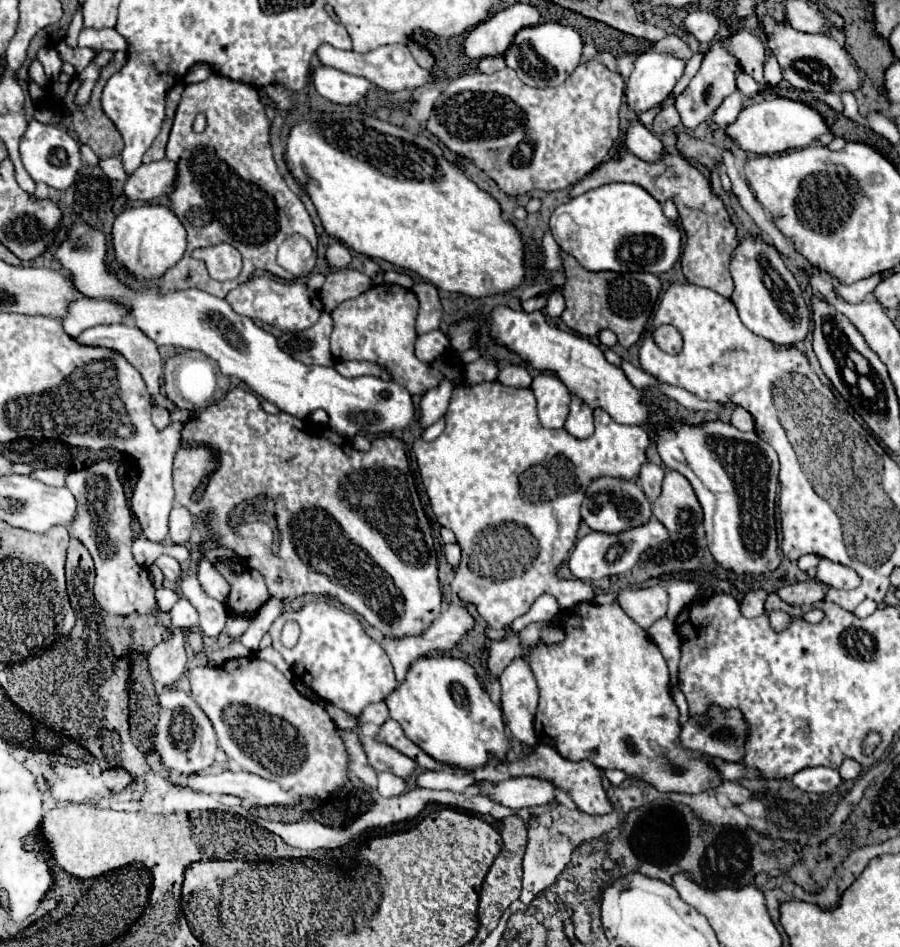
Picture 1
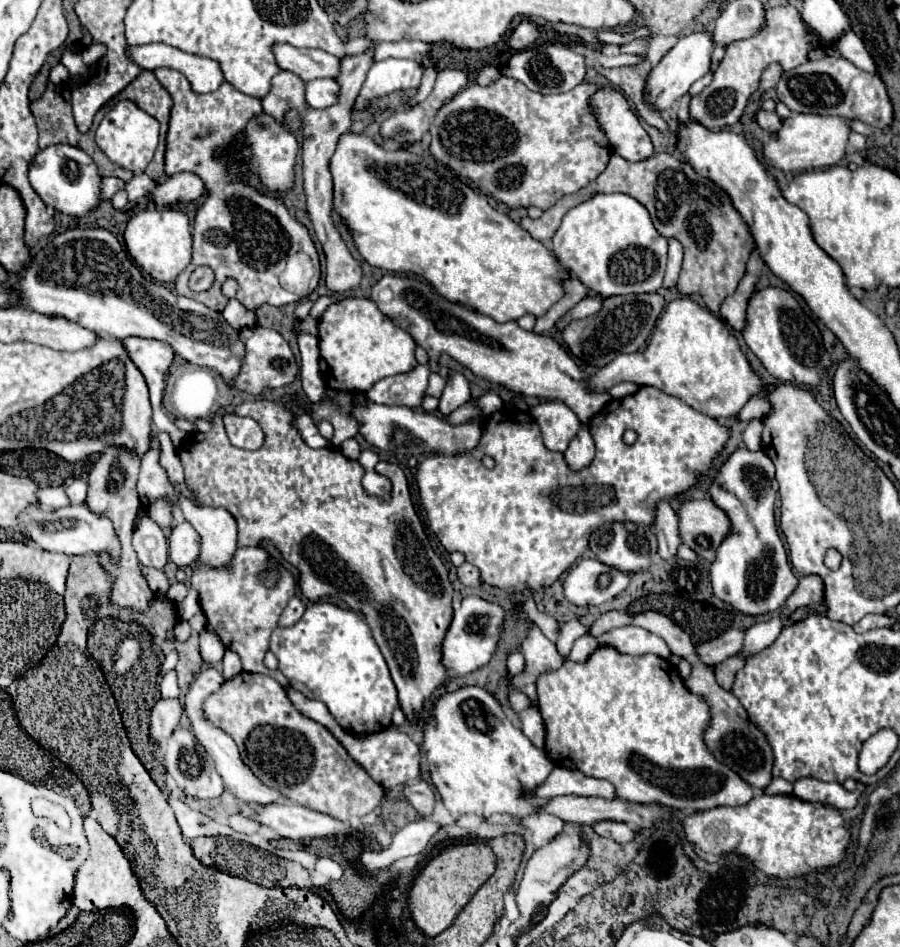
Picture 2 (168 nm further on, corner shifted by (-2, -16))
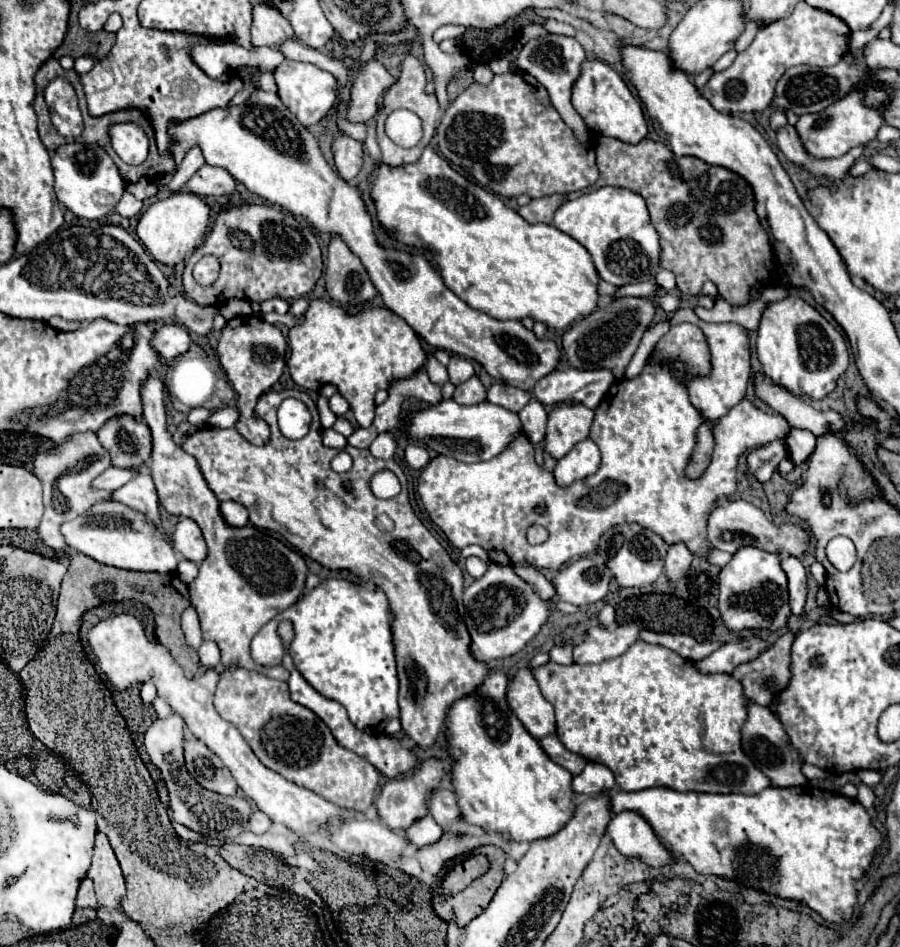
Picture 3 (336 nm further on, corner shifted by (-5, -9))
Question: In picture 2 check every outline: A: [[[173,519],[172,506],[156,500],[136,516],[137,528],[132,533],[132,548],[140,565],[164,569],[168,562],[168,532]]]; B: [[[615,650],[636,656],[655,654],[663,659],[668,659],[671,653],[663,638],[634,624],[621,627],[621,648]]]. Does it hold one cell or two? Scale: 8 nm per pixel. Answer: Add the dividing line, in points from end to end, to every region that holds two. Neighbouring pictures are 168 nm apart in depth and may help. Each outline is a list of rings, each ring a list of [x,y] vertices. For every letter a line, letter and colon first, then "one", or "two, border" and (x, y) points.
A: two, border (147, 508), (149, 516), (161, 528), (167, 530)
B: one

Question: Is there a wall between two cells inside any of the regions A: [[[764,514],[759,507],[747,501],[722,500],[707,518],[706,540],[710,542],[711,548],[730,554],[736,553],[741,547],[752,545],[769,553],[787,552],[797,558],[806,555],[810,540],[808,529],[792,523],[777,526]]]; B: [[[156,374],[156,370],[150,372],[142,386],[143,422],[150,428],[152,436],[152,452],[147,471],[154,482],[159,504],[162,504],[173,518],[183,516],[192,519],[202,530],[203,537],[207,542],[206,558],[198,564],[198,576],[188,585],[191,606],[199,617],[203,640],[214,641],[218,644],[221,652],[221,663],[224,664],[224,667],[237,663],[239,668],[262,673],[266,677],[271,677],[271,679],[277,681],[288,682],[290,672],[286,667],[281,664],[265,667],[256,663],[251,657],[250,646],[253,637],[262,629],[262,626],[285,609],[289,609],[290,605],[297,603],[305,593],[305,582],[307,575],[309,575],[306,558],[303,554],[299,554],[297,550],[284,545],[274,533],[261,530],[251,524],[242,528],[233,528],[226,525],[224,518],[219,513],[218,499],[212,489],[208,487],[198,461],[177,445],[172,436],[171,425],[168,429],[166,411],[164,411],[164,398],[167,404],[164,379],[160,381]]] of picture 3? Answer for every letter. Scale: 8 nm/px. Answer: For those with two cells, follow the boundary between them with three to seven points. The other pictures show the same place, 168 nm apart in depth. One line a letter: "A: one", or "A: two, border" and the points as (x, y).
A: one
B: one

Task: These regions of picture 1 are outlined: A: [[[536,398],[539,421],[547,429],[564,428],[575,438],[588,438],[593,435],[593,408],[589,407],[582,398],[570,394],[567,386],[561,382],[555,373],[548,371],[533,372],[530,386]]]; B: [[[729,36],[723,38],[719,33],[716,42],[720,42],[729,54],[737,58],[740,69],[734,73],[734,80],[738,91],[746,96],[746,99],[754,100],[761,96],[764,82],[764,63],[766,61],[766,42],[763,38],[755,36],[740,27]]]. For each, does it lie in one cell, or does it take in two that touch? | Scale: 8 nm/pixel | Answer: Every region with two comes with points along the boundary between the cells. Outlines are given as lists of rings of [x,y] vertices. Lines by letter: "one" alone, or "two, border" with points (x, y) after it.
A: two, border (571, 394), (568, 413), (563, 424), (564, 427)
B: two, border (740, 69), (748, 73), (762, 86)

